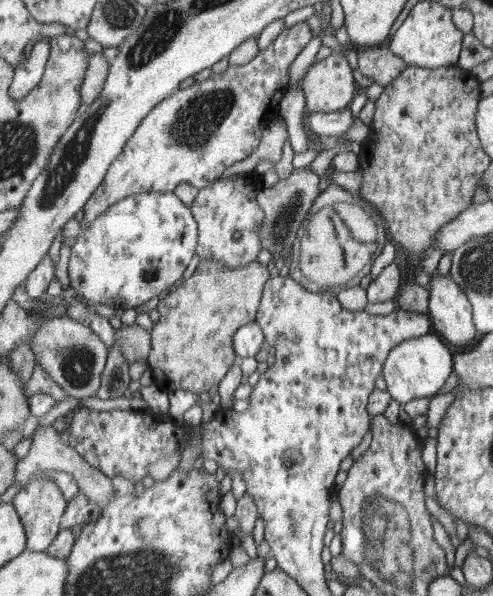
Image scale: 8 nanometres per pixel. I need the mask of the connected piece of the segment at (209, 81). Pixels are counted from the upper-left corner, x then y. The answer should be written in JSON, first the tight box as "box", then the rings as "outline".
{"box":[81,21,316,231],"outline":[[[305,21],[290,28],[284,26],[279,36],[267,48],[261,49],[249,63],[241,66],[229,65],[225,71],[212,73],[209,78],[195,81],[193,85],[178,90],[173,96],[161,101],[141,121],[136,133],[125,145],[123,154],[112,163],[102,185],[84,206],[85,218],[81,222],[81,231],[87,229],[87,223],[95,222],[105,210],[125,198],[149,191],[168,193],[185,183],[198,190],[206,188],[219,180],[220,175],[235,162],[245,161],[251,156],[260,144],[263,130],[280,114],[280,102],[289,89],[289,66],[315,34],[316,31]]]}

